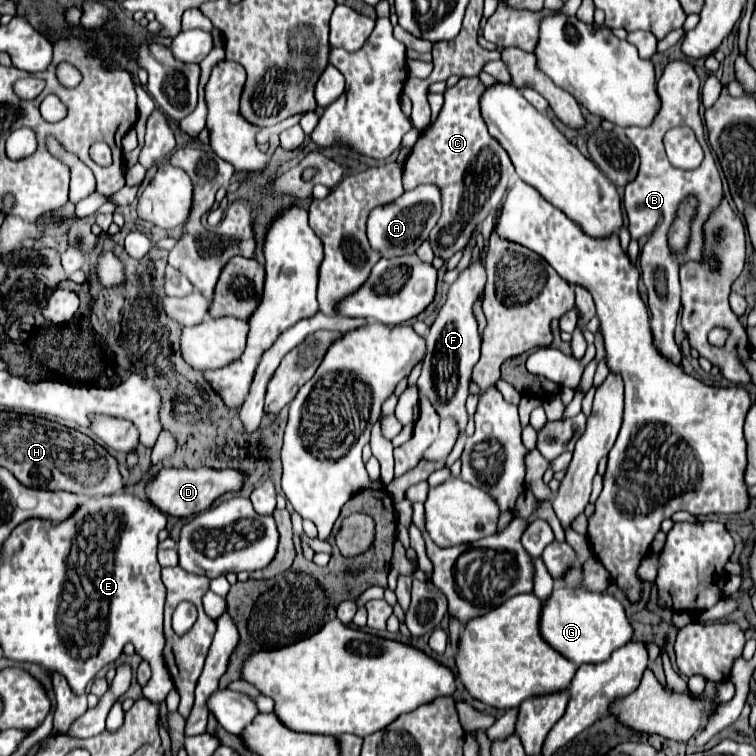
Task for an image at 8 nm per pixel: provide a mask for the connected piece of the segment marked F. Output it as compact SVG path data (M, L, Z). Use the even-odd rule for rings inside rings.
M475 259L459 273L455 283L451 283L447 291L447 301L439 309L439 315L425 337L427 351L425 351L423 371L417 381L419 391L431 399L433 407L441 417L457 419L459 431L465 431L465 425L467 425L465 399L469 395L471 371L479 361L481 337L479 337L475 313L473 313L473 305L481 297L483 287L485 287L485 267L481 259Z

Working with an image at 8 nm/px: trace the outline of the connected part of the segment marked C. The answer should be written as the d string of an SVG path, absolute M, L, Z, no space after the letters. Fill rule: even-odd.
M477 77L459 79L457 85L447 89L437 119L417 139L403 165L405 191L423 183L433 183L441 191L443 211L427 241L431 243L435 257L441 257L443 261L461 251L473 229L501 205L509 179L515 173L505 149L489 135L481 117L479 97L483 91L485 85Z

